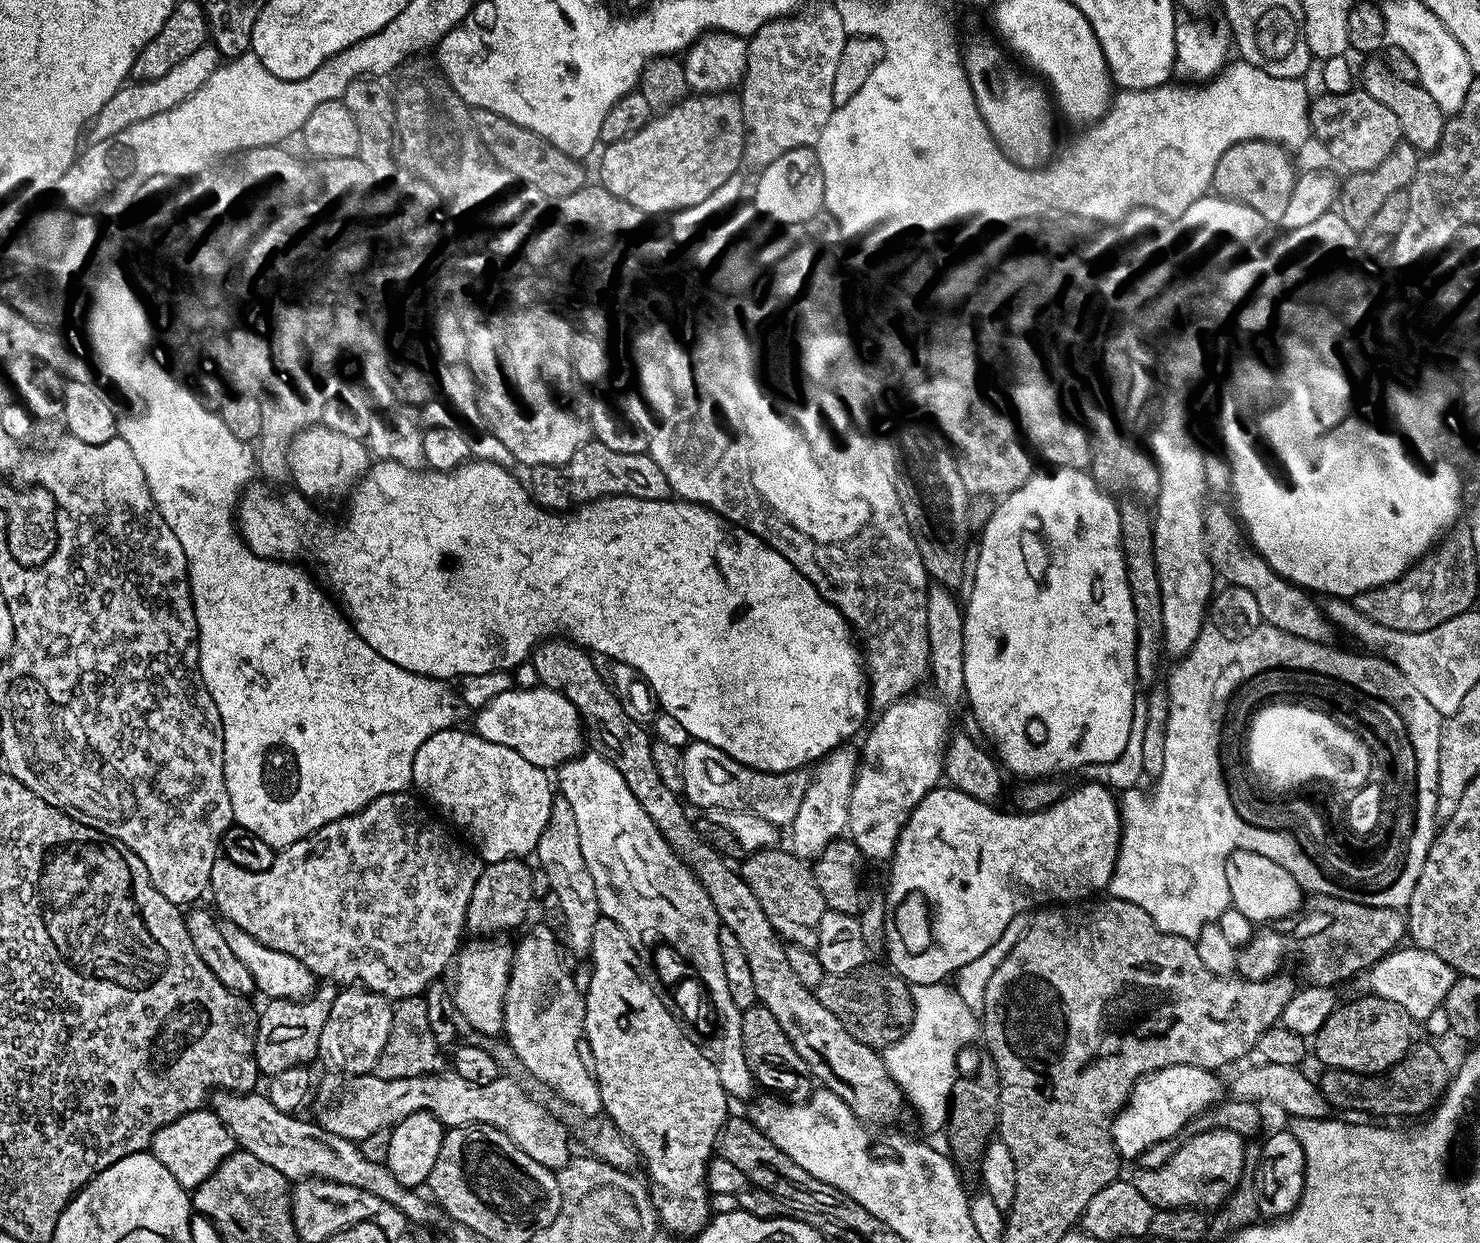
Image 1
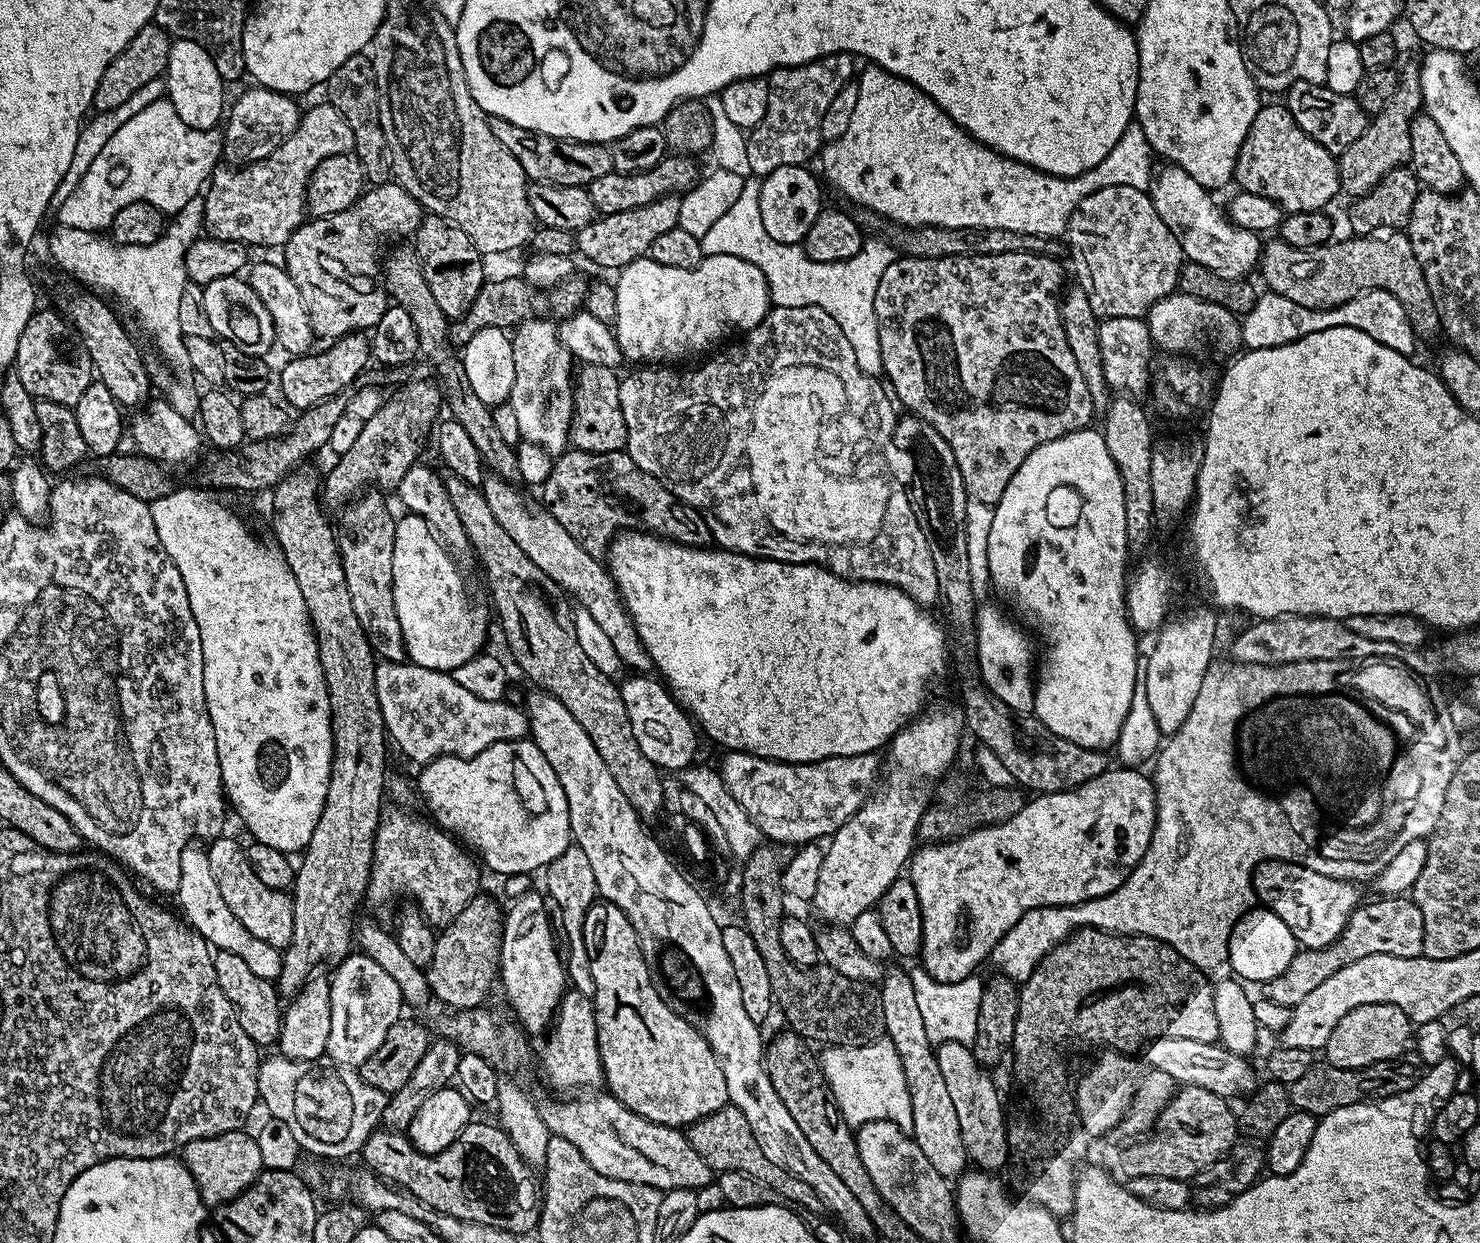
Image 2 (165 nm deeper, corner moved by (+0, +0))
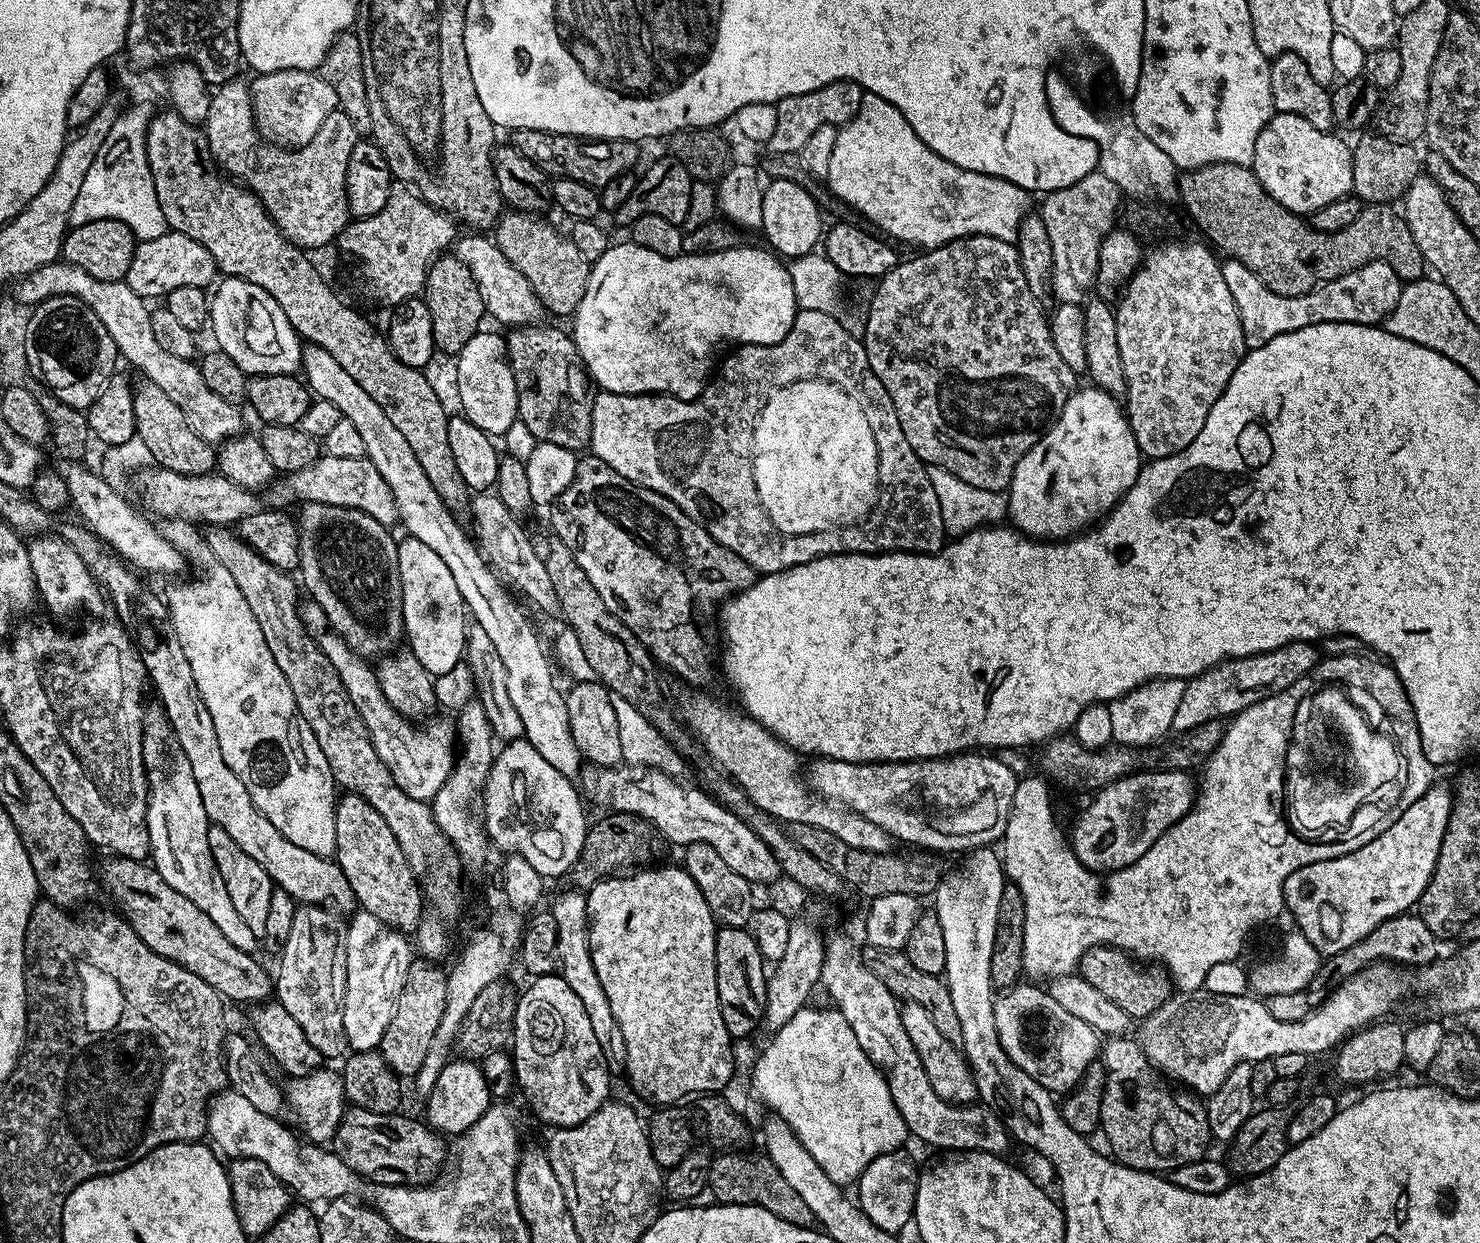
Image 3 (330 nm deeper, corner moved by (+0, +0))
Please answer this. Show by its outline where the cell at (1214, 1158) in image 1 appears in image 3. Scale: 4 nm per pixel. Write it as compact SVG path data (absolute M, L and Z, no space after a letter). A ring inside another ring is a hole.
M1127 1035L1113 1036L1102 1044L1107 1080L1099 1127L1108 1139L1107 1151L1127 1168L1157 1174L1168 1174L1173 1168L1186 1166L1186 1162L1205 1159L1204 1151L1214 1140L1205 1101L1188 1090L1171 1092L1167 1083L1148 1084L1148 1075L1153 1075L1154 1069L1143 1047L1130 1039Z

